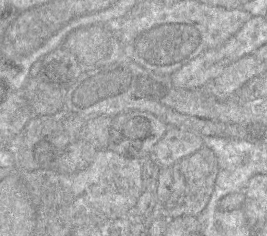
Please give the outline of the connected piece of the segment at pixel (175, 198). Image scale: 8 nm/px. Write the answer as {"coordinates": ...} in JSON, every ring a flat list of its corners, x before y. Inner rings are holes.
{"coordinates":[[202,147,190,156,184,157,172,167,172,192,166,203,160,205,168,219,181,216,197,217,208,204,218,174,218,162,214,152]]}

